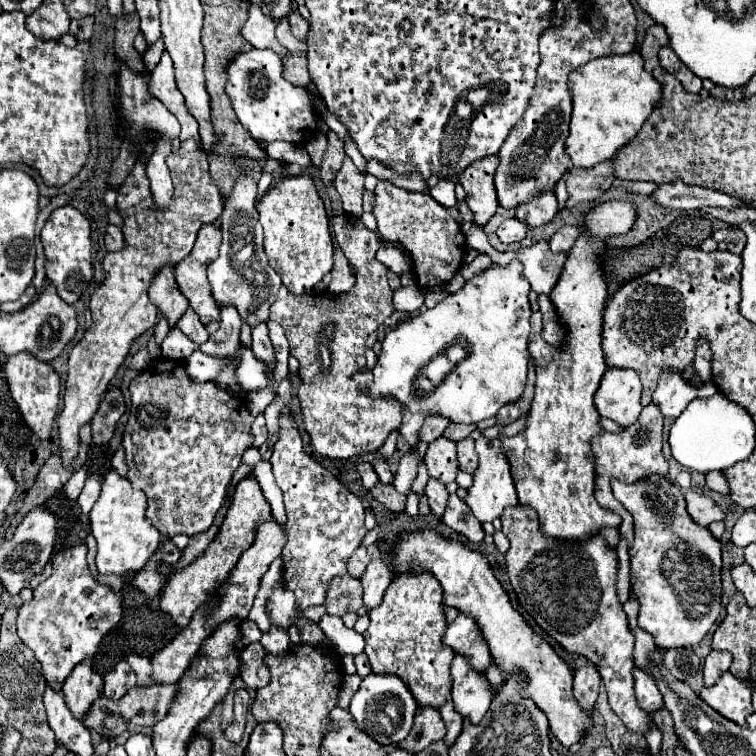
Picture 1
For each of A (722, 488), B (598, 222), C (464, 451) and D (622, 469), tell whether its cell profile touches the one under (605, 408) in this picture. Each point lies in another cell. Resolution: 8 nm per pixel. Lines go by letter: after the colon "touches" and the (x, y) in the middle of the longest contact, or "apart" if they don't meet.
A: apart
B: touches (596, 392)
C: apart
D: touches (637, 420)

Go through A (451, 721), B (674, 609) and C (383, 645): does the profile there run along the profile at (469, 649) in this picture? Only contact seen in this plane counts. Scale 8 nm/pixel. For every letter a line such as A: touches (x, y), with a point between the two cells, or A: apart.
A: apart
B: apart
C: touches (444, 643)

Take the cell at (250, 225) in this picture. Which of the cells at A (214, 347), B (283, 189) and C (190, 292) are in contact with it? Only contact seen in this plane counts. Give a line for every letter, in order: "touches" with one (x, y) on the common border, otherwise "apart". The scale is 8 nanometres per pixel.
A: touches (236, 309)
B: touches (263, 246)
C: touches (211, 262)

